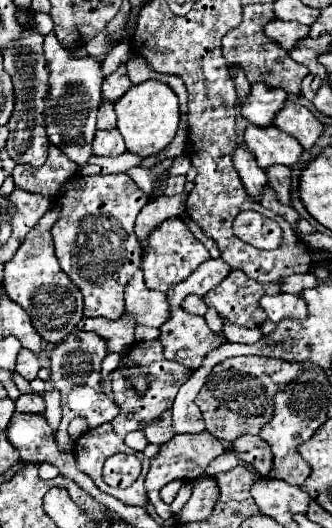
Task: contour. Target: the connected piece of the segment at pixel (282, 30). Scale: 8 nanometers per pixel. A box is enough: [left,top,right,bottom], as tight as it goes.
[266,20,310,50]

